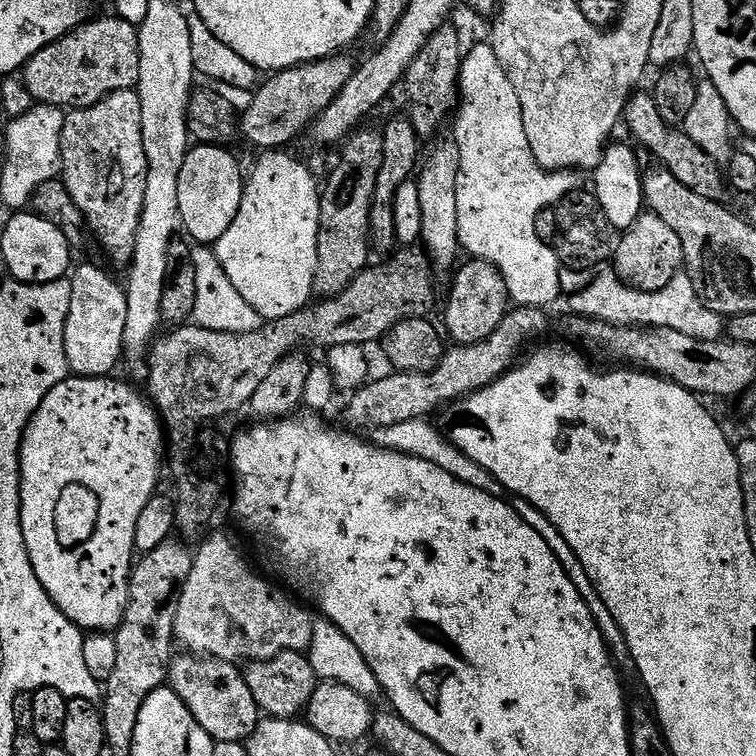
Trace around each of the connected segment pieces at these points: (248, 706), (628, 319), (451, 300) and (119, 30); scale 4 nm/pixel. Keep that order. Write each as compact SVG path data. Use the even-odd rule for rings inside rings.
M180 654L175 657L168 671L167 687L172 689L178 698L194 714L194 722L210 734L213 741L222 744L238 744L247 741L260 725L262 713L246 686L244 673L237 665L224 660L215 660L213 656ZM184 655L184 656L180 656Z
M687 274L674 277L670 286L662 286L662 290L653 292L624 290L624 293L612 304L611 319L641 328L678 330L678 334L686 334L690 338L702 338L703 340L721 339L726 328L722 317L706 307L700 300L700 295L694 290L694 282Z
M468 258L455 269L452 278L452 293L448 296L442 323L447 339L456 344L477 344L490 338L490 334L498 330L510 311L508 291L502 274L490 262Z
M110 14L105 20L89 19L60 40L48 44L22 69L22 79L36 104L49 104L63 110L89 108L106 99L112 92L127 92L135 89L140 77L140 33L138 28Z

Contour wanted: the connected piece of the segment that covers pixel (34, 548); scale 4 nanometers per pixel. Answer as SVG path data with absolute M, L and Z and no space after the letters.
M69 375L67 380L63 380L61 384L54 386L54 390L50 390L50 394L46 394L42 406L38 406L33 414L24 432L24 439L20 442L20 525L30 562L34 566L34 574L38 574L38 582L42 582L46 594L50 594L58 610L62 610L62 614L66 614L66 618L70 618L70 622L74 622L77 628L92 634L115 633L124 617L128 605L128 577L134 567L134 530L138 526L138 514L142 514L144 507L157 495L156 483L160 480L160 468L162 472L160 451L163 448L165 451L166 448L166 432L155 407L143 395L140 397L130 385L112 379L116 378L111 375Z

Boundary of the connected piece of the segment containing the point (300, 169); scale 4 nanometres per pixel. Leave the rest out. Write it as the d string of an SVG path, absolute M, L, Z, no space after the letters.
M264 150L259 153L260 156L256 160L256 165L252 168L252 173L248 172L246 183L244 186L244 197L241 200L241 209L238 210L237 217L234 222L230 223L230 228L226 230L222 237L218 238L214 245L214 251L218 258L218 262L222 264L222 268L226 272L226 277L230 278L230 282L234 284L234 289L242 294L242 298L246 300L257 311L259 316L265 321L277 320L278 318L286 318L290 314L300 311L301 308L307 308L314 296L316 286L316 271L318 270L318 234L320 233L320 193L321 185L316 184L316 180L312 177L312 172L300 160L295 160L288 150Z

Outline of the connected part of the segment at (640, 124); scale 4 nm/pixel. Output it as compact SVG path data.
M633 91L628 98L628 105L624 108L622 117L623 127L628 127L628 132L637 140L635 143L641 149L645 148L653 156L659 167L670 170L686 190L694 190L694 194L702 194L702 198L710 198L717 202L723 201L724 188L726 190L726 176L721 165L708 157L692 138L679 127L667 124L655 106L655 98L651 91Z

